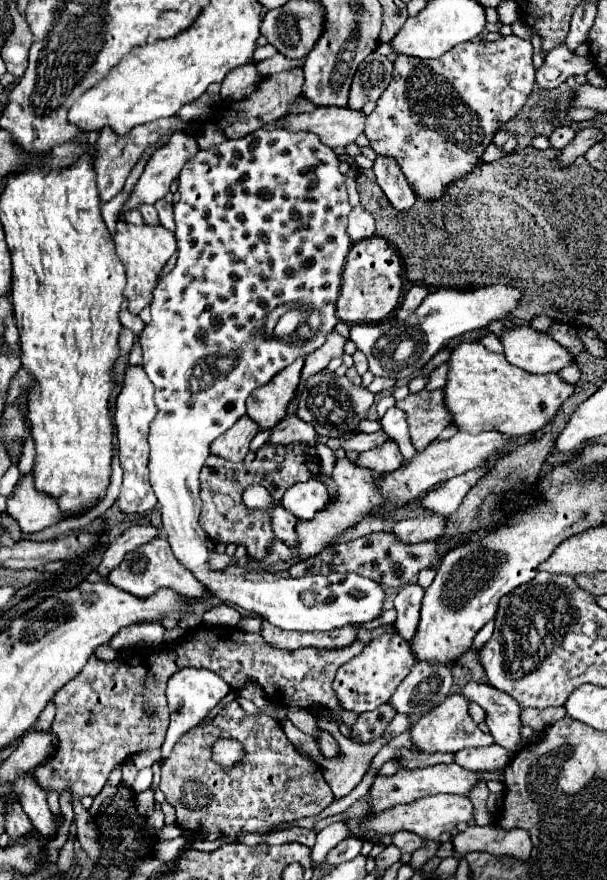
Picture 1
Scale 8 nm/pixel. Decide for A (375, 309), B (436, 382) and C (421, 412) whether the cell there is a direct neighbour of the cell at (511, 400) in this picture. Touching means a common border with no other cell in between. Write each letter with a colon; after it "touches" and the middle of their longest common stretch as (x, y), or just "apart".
A: apart
B: touches (447, 374)
C: touches (446, 405)

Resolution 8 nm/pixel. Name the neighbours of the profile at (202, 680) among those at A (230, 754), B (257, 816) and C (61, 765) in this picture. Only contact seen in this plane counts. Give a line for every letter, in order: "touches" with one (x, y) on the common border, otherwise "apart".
A: apart
B: touches (178, 739)
C: touches (166, 688)

